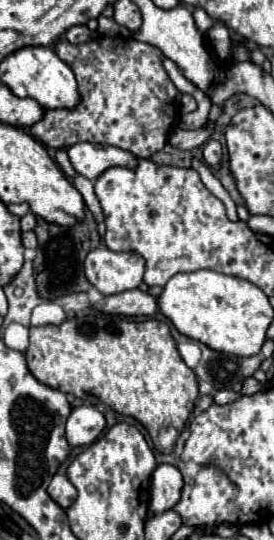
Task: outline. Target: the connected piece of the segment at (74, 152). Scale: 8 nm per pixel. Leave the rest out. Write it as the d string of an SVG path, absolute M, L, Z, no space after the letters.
M81 142L81 144L73 144L67 154L69 154L69 160L71 160L75 172L89 180L97 180L105 170L109 170L113 166L137 168L135 154L121 150L121 148L113 148L113 146Z

